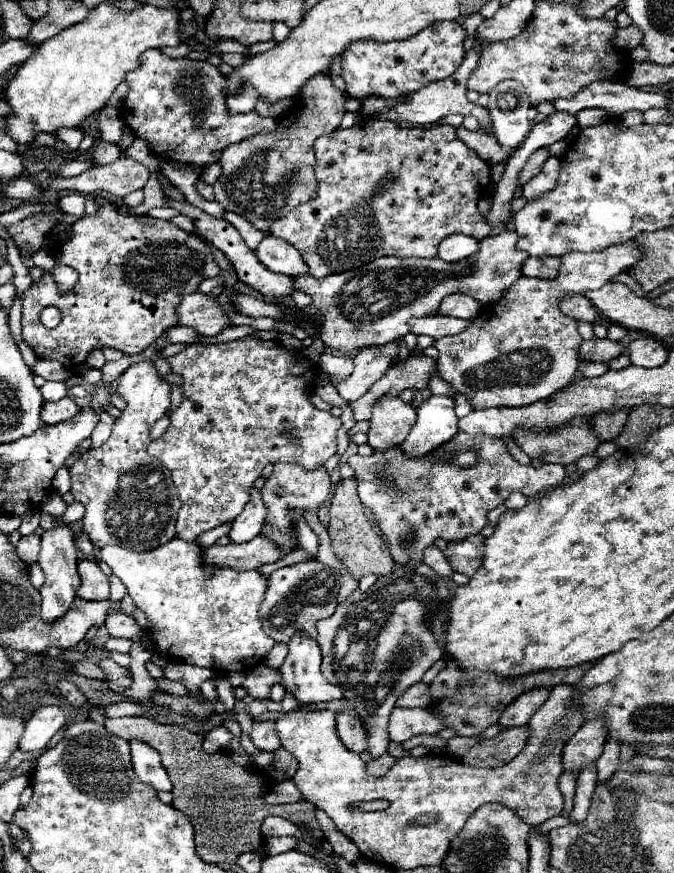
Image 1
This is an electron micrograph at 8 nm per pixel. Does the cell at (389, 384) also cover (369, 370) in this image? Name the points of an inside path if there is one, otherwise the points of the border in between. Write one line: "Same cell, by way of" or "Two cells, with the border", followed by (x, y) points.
Two cells, with the border (350, 403), (365, 396), (371, 389), (371, 386), (376, 384), (386, 374), (392, 363), (394, 363)

